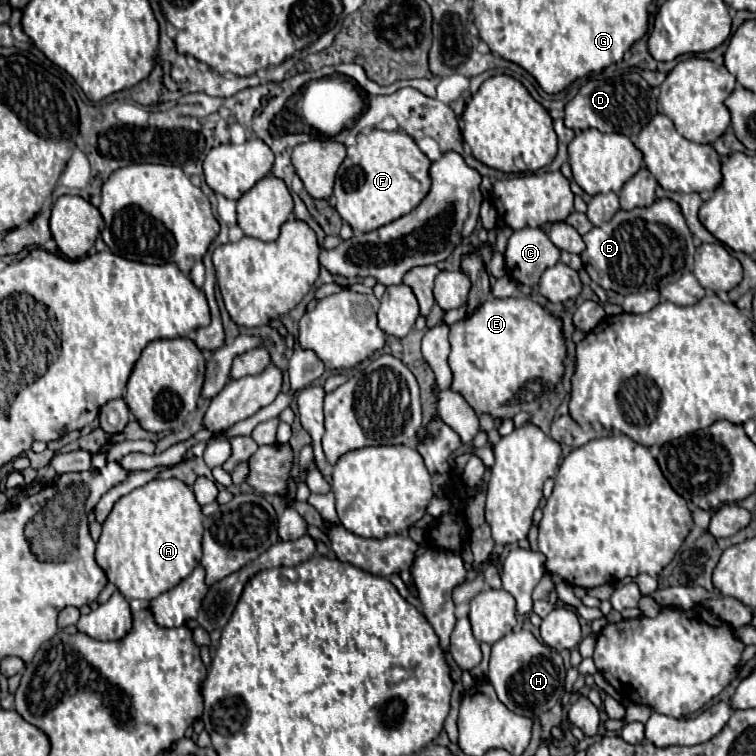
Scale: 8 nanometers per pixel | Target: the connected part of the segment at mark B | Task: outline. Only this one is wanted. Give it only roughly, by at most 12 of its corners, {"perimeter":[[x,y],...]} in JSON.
{"perimeter":[[672,200],[584,234],[592,282],[622,296],[692,272]]}

